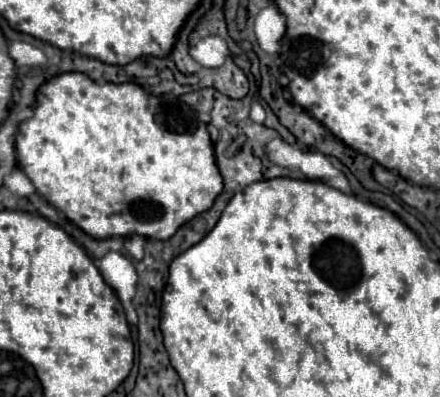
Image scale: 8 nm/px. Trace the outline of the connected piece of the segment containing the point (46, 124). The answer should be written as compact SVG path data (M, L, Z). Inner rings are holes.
M61 73L45 81L35 93L33 117L17 127L17 163L37 193L61 209L93 239L113 235L143 235L169 239L183 223L211 209L223 181L213 159L207 123L177 99L151 95L135 83L95 83L85 73Z

